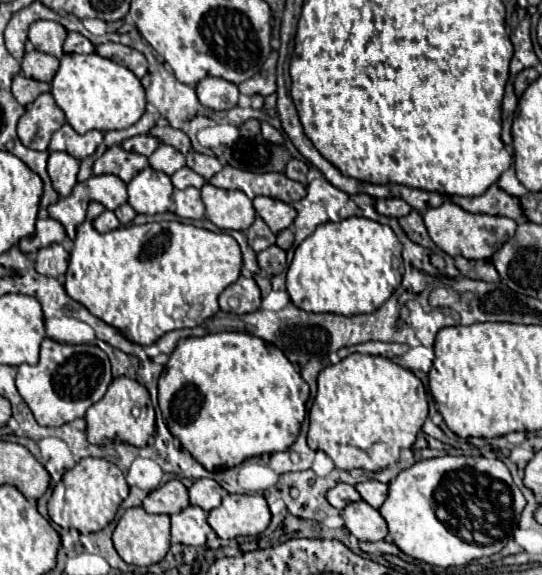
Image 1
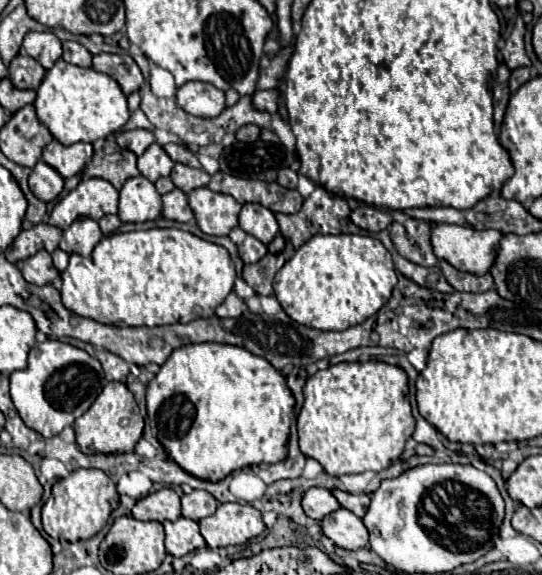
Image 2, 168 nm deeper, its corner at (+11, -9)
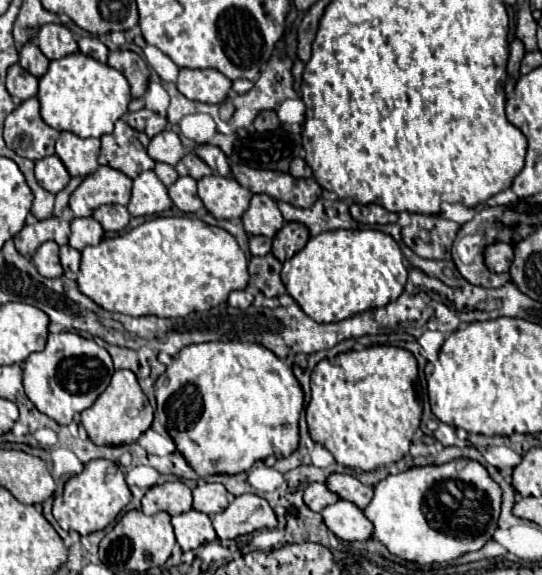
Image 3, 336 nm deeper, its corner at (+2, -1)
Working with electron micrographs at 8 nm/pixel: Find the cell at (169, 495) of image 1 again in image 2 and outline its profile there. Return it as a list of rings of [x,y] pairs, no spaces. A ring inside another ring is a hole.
[[[163,488],[157,490],[141,500],[137,500],[137,504],[133,506],[133,518],[137,520],[157,520],[157,522],[165,522],[165,520],[177,520],[181,516],[181,504],[179,504],[179,496],[173,488]]]

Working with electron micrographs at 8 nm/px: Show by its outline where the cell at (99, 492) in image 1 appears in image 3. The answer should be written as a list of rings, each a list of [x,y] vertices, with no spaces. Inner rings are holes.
[[[90,460],[84,470],[72,476],[62,494],[62,502],[53,502],[52,514],[62,530],[76,530],[78,534],[92,534],[104,530],[116,520],[120,510],[132,500],[122,470],[110,460]]]

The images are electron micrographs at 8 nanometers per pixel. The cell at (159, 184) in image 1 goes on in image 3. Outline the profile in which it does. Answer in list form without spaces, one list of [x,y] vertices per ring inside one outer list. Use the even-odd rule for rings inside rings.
[[[148,170],[134,178],[132,198],[128,202],[128,210],[132,216],[150,216],[156,212],[164,212],[172,206],[166,186],[158,180],[158,176]]]

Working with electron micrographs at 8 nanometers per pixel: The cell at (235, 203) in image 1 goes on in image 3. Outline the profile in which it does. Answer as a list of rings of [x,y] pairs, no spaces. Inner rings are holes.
[[[206,176],[198,180],[198,196],[214,218],[242,218],[252,194],[230,176]]]

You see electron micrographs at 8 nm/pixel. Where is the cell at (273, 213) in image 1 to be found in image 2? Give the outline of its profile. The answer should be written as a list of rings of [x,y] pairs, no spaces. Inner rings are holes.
[[[243,204],[243,210],[239,214],[239,228],[263,244],[269,244],[279,232],[273,212],[261,204]]]

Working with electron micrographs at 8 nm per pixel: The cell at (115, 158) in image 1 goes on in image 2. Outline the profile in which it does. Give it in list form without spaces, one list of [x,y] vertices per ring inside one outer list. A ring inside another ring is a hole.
[[[105,138],[103,146],[95,150],[91,162],[87,164],[85,172],[91,178],[103,178],[111,182],[117,190],[125,184],[125,180],[139,176],[137,170],[137,158],[131,150],[123,150],[117,146],[113,138]]]

